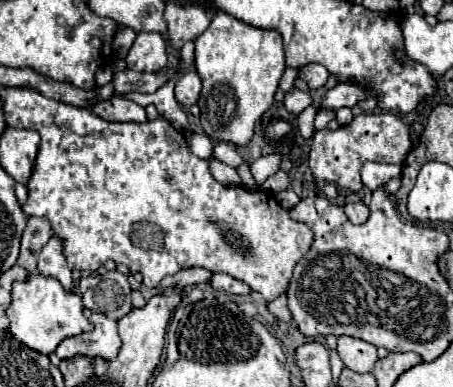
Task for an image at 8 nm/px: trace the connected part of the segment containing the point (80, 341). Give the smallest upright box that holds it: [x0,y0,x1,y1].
[55,313,121,361]

